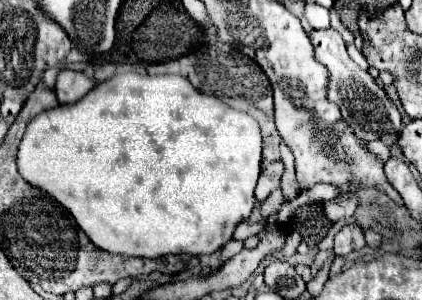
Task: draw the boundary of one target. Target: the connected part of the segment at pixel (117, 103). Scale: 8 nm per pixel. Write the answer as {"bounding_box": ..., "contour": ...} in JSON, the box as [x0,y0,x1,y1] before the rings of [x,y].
{"bounding_box":[17,72,263,258],"contour":[[[127,72],[127,74],[117,74],[111,80],[97,84],[87,96],[83,96],[75,104],[57,106],[53,110],[47,110],[35,116],[25,130],[25,136],[21,138],[17,166],[19,166],[19,174],[25,176],[29,184],[49,192],[61,206],[65,206],[77,220],[79,228],[101,250],[107,250],[111,254],[141,256],[141,258],[159,258],[167,254],[207,256],[223,248],[233,238],[237,224],[247,220],[257,204],[255,186],[257,186],[257,178],[261,172],[261,148],[263,148],[263,138],[261,138],[259,124],[253,116],[229,108],[227,104],[219,102],[215,96],[201,94],[199,90],[191,86],[187,78],[179,74],[141,76],[135,72]]]}

